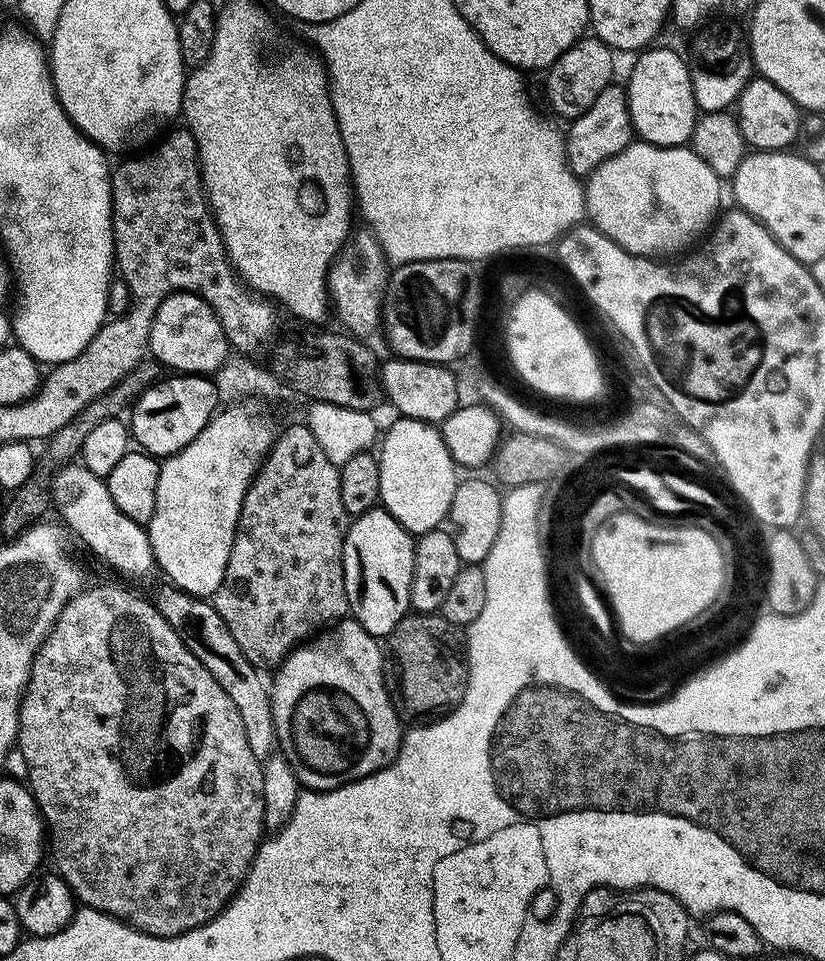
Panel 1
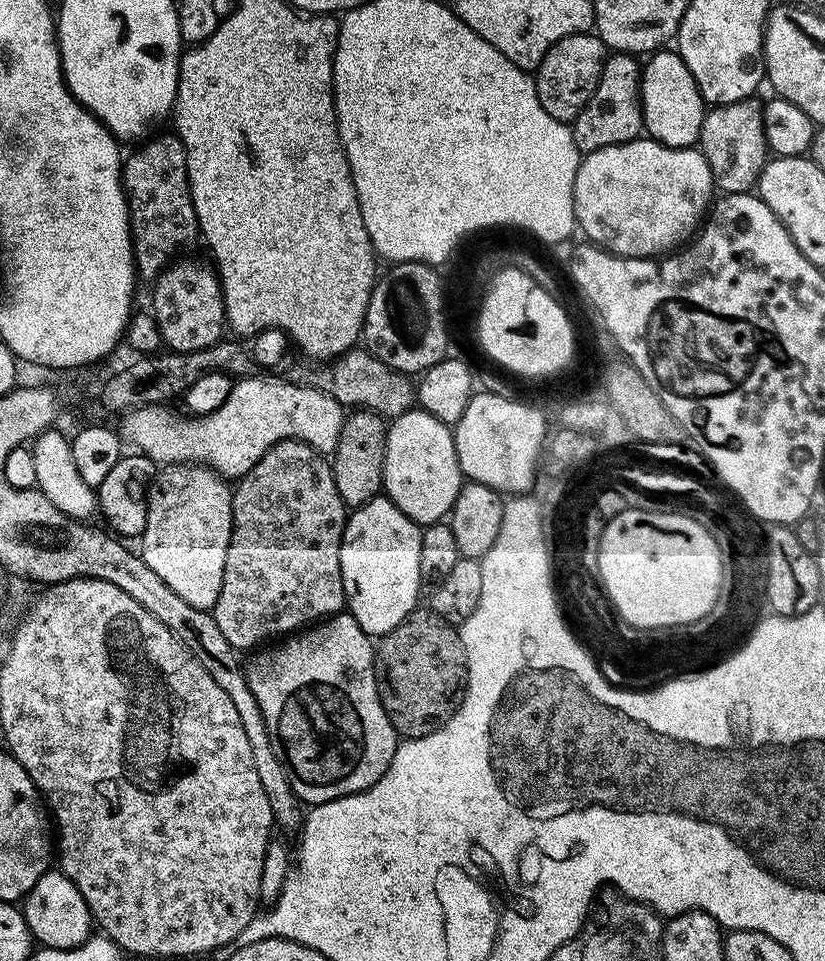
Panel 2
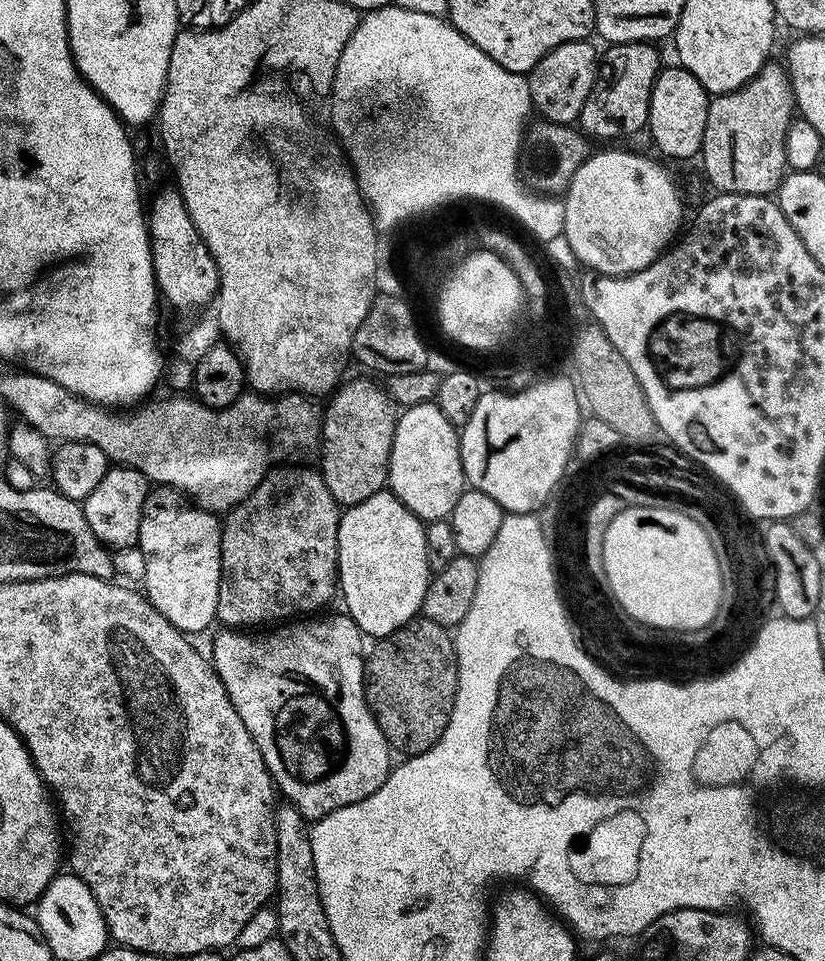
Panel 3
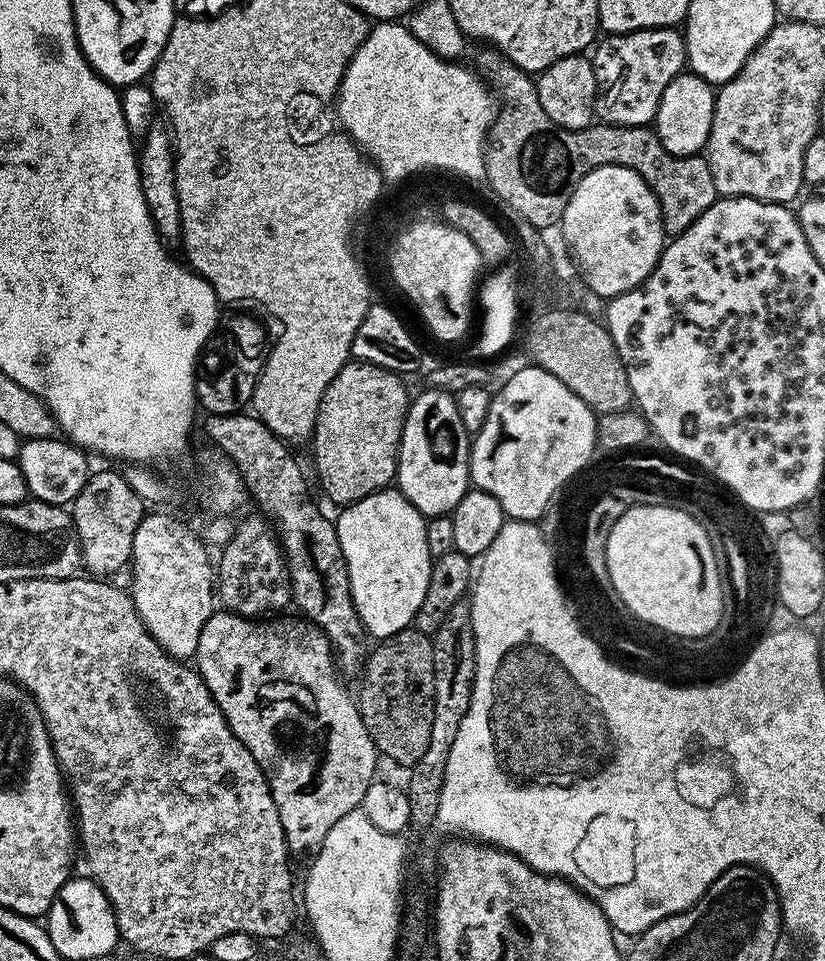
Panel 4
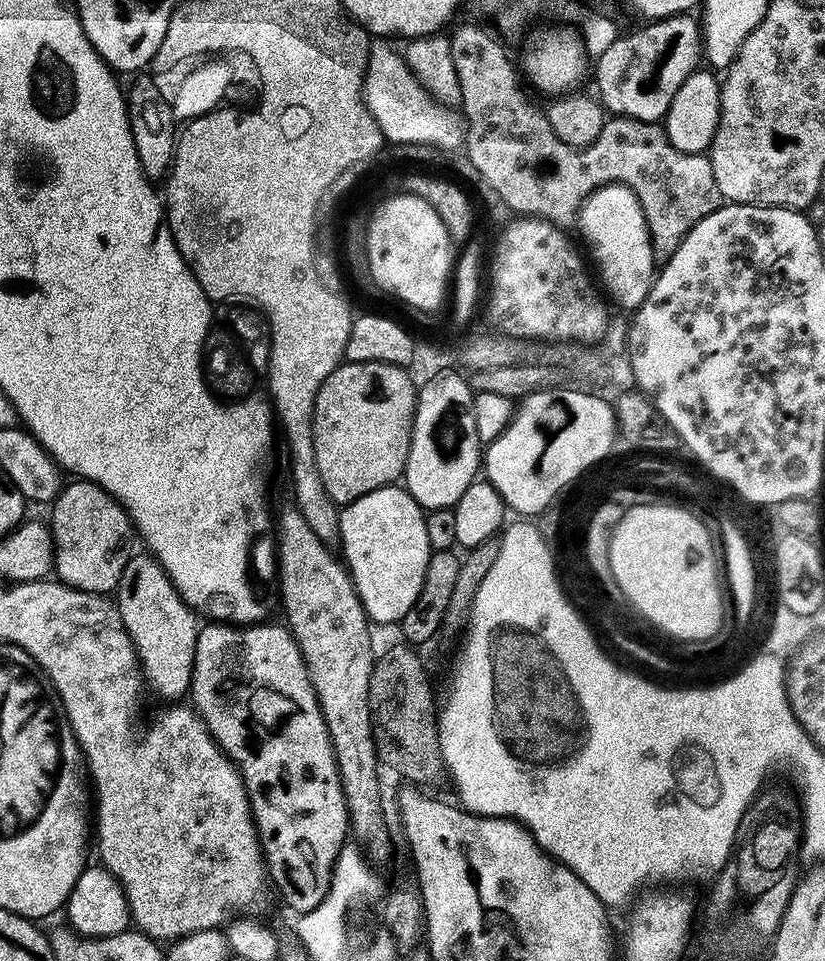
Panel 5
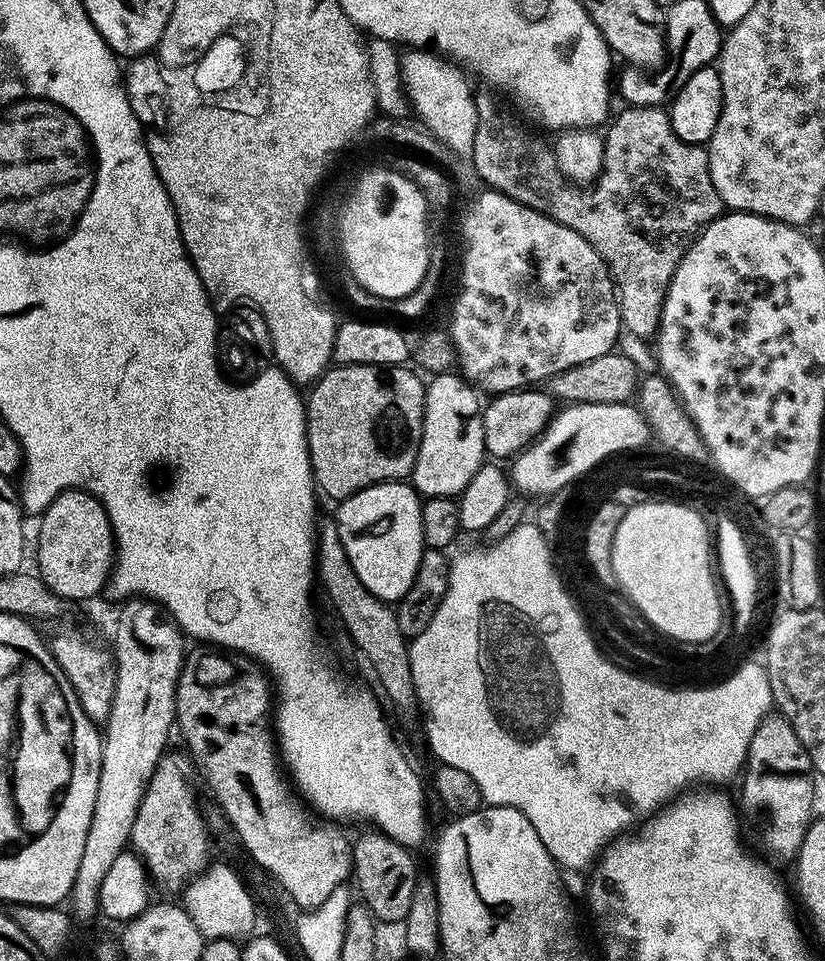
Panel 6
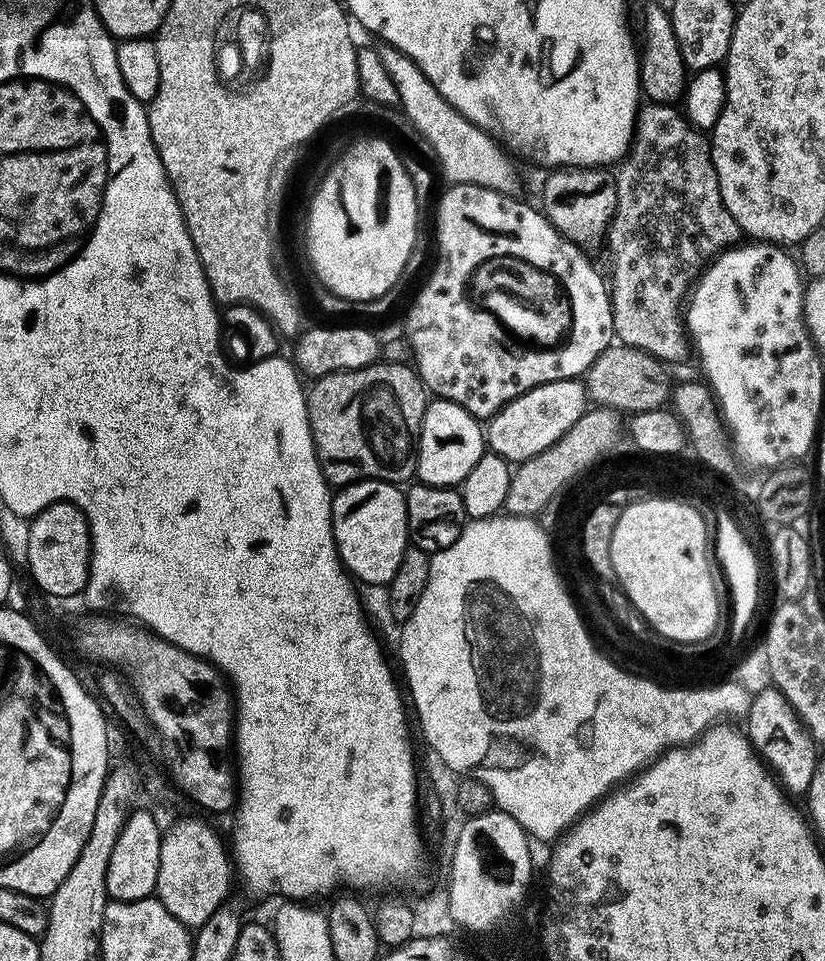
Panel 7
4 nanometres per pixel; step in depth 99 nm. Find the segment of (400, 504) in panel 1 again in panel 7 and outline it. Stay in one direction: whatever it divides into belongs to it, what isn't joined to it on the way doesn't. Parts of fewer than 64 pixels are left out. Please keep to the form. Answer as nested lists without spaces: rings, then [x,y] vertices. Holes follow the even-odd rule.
[[[429,399],[422,418],[416,457],[416,476],[419,483],[433,484],[439,488],[459,486],[463,484],[466,474],[474,470],[478,458],[482,458],[485,451],[486,432],[481,421],[452,400]]]

